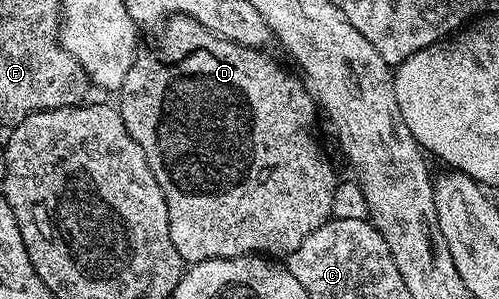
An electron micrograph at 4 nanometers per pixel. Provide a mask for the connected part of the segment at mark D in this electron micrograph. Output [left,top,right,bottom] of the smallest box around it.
[116,16,340,264]

